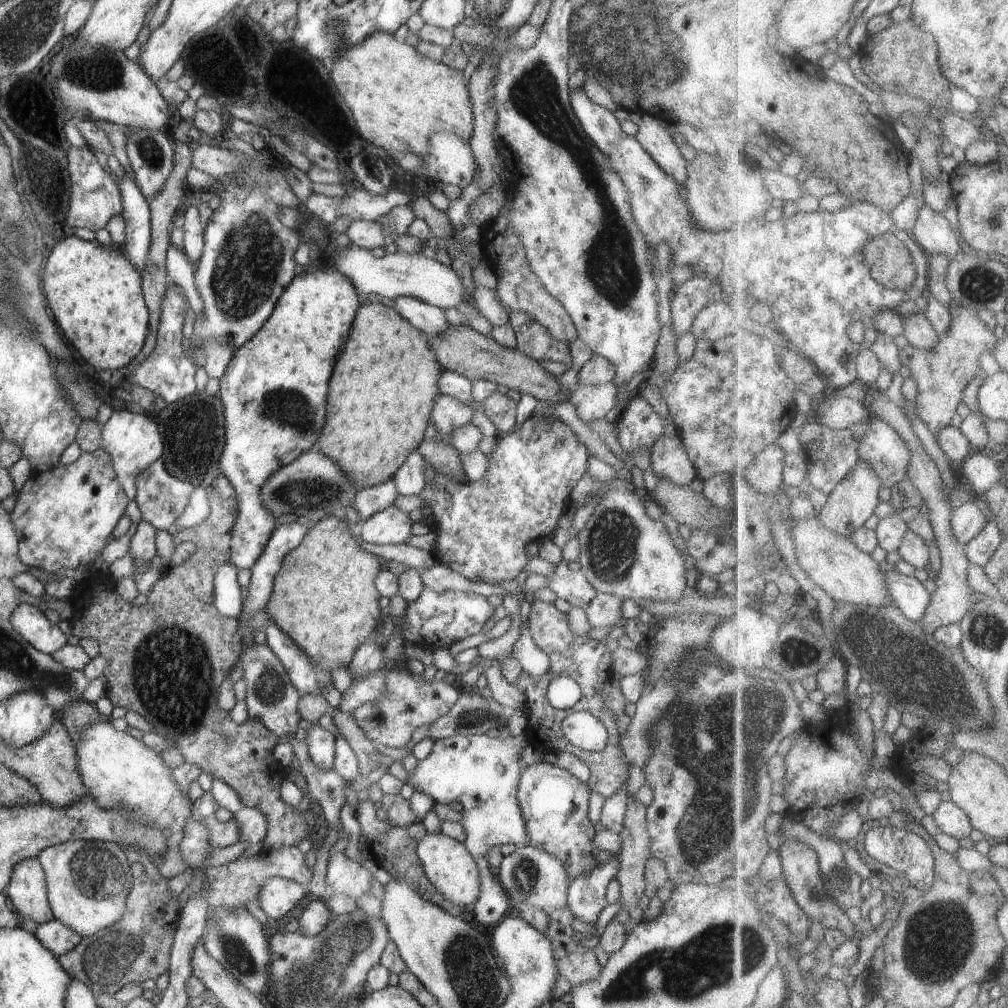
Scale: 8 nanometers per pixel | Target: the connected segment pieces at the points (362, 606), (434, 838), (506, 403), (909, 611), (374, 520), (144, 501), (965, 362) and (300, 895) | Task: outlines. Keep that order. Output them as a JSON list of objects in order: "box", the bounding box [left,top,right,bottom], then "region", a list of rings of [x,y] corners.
[{"box":[267,516,384,672],"region":[[[332,516],[309,525],[302,543],[284,558],[281,570],[274,578],[267,604],[267,613],[278,628],[294,640],[317,667],[326,672],[339,667],[348,668],[356,650],[375,634],[383,614],[379,604],[381,595],[375,583],[384,569],[384,560],[360,548],[349,524],[345,518]]]},{"box":[414,834,481,908],"region":[[[429,834],[417,842],[414,851],[420,862],[424,875],[434,884],[434,887],[450,902],[460,906],[474,908],[481,892],[481,877],[475,859],[467,847],[458,840],[440,834]]]},{"box":[482,390,517,434],"region":[[[497,390],[482,402],[486,417],[496,425],[500,433],[505,434],[516,429],[517,403],[517,400],[506,394],[504,390]]]},{"box":[885,567,933,623],"region":[[[888,567],[885,577],[889,582],[891,593],[893,598],[899,603],[899,608],[911,619],[920,623],[929,612],[933,604],[933,594],[928,592],[926,584],[920,581],[916,576],[911,577],[905,576],[902,572],[899,572],[898,568]]]},{"box":[361,505,413,546],"region":[[[391,505],[362,524],[361,540],[372,546],[407,544],[413,523],[408,513]]]},{"box":[135,459,196,531],"region":[[[160,459],[154,462],[150,469],[146,470],[137,480],[135,501],[142,512],[142,521],[149,523],[156,531],[168,531],[174,528],[175,521],[185,512],[196,486],[170,476],[164,468],[164,462]]]},{"box":[902,304,999,437],"region":[[[958,304],[952,308],[952,312],[953,328],[949,334],[942,334],[940,345],[935,350],[921,350],[912,344],[902,348],[903,364],[911,369],[912,378],[919,386],[919,396],[915,401],[918,416],[936,437],[943,429],[953,425],[958,406],[964,400],[964,390],[982,370],[980,356],[984,352],[993,354],[999,342],[998,336],[981,320],[978,312]]]},{"box":[258,877,307,920],"region":[[[275,877],[267,881],[267,884],[261,889],[258,902],[260,909],[268,918],[280,920],[288,912],[294,910],[307,893],[306,885]]]}]

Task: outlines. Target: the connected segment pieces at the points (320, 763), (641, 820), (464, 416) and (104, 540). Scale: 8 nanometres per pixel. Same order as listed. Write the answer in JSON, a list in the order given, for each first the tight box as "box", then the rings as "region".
[{"box":[306,722,336,770],"region":[[[319,722],[310,723],[306,742],[311,762],[319,769],[330,770],[335,760],[336,736],[324,730]]]},{"box":[615,798,651,912],"region":[[[630,798],[627,801],[627,812],[625,815],[624,829],[619,835],[622,839],[622,847],[619,855],[616,856],[619,861],[619,872],[615,877],[621,885],[620,901],[623,903],[623,912],[627,912],[631,906],[636,906],[642,896],[644,896],[645,886],[645,867],[651,858],[650,838],[647,832],[646,821],[647,807],[640,801]]]},{"box":[431,394,473,445],"region":[[[440,394],[431,411],[431,424],[436,427],[436,440],[450,445],[455,431],[471,424],[473,410],[460,400]]]},{"box":[11,449,129,574],"region":[[[103,449],[84,451],[69,467],[56,466],[43,476],[34,472],[16,495],[18,500],[11,520],[19,539],[18,559],[28,569],[40,568],[53,574],[62,568],[78,569],[98,559],[111,542],[113,531],[126,514],[129,503],[115,476],[110,456]]]}]

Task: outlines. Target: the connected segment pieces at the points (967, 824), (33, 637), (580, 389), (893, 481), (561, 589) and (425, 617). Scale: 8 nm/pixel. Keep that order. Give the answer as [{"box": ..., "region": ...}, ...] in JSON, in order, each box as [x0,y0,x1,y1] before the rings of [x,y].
[{"box":[934,801,974,840],"region":[[[943,801],[934,814],[939,832],[946,833],[958,840],[972,836],[974,827],[968,812],[956,802]]]},{"box":[11,602,67,655],"region":[[[20,602],[11,613],[12,627],[39,652],[52,655],[67,644],[67,637],[58,624],[52,624],[40,608]]]},{"box":[572,382,620,425],"region":[[[612,382],[604,385],[577,385],[572,389],[572,403],[586,425],[602,420],[618,404],[620,389]]]},{"box":[859,417,913,489],"region":[[[876,417],[866,430],[866,435],[861,439],[859,452],[861,458],[867,461],[878,472],[883,486],[893,489],[899,483],[908,481],[913,453],[911,452],[909,443],[904,440],[901,433],[892,424],[885,422],[880,417]]]},{"box":[546,561,599,610],"region":[[[561,561],[554,568],[552,576],[546,576],[548,579],[548,589],[557,597],[566,600],[572,607],[577,606],[584,610],[589,603],[599,594],[594,586],[590,585],[586,574],[581,570],[572,570],[568,563]]]},{"box":[402,587,495,652],"region":[[[427,587],[415,602],[407,605],[407,621],[402,632],[404,642],[411,640],[423,650],[431,652],[435,648],[450,648],[453,643],[478,634],[483,630],[486,621],[495,614],[495,609],[488,603],[487,598],[477,593],[454,590],[440,593]]]}]

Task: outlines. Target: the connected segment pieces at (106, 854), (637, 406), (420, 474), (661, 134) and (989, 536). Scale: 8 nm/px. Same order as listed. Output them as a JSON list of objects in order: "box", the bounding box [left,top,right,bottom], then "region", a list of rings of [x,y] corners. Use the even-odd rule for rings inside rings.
[{"box":[37,841,131,937],"region":[[[67,841],[43,849],[37,857],[45,873],[47,898],[53,919],[66,924],[82,937],[90,937],[102,928],[109,928],[126,912],[125,901],[131,890],[131,866],[126,860],[125,850],[118,844],[103,841]]]},{"box":[615,391,664,456],"region":[[[638,391],[625,404],[620,418],[615,422],[622,448],[628,456],[632,456],[633,451],[642,450],[642,446],[648,446],[651,450],[654,442],[664,435],[664,421]]]},{"box":[392,451,427,495],"region":[[[413,451],[392,478],[400,495],[420,495],[426,487],[427,462]]]},{"box":[636,114,689,184],"region":[[[642,114],[636,141],[668,177],[678,184],[684,184],[689,174],[689,162],[683,158],[673,136],[662,125],[662,120]]]},{"box":[967,516,1004,568],"region":[[[991,516],[990,525],[979,536],[976,536],[976,539],[968,546],[967,554],[971,562],[983,568],[988,567],[1004,540],[1001,527]]]}]

